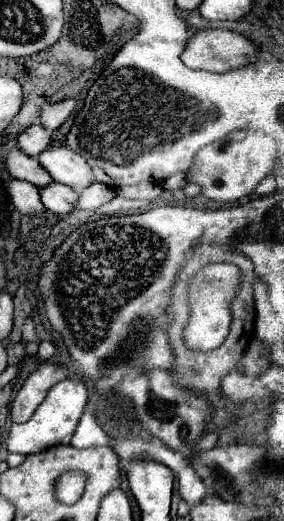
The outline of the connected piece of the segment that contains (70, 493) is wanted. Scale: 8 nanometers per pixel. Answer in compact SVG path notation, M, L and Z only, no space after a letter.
M67 472L65 476L61 476L61 480L57 482L57 500L65 504L77 502L77 498L83 492L83 482L85 482L85 476L77 472Z

